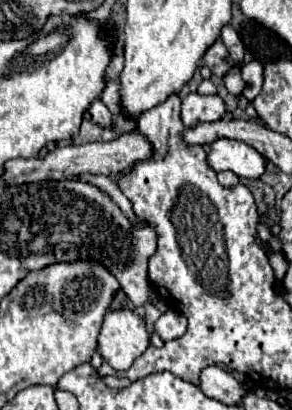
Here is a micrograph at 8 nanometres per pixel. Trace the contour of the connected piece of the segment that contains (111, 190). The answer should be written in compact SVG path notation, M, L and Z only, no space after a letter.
M80 176L80 180L86 180L86 182L98 186L100 190L104 190L104 192L106 192L106 194L120 206L120 210L130 218L130 222L138 224L138 216L132 212L132 204L130 204L130 200L120 192L120 188L118 188L108 176Z

